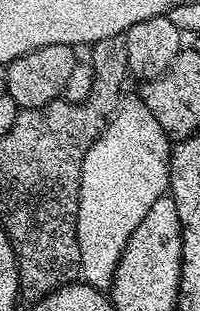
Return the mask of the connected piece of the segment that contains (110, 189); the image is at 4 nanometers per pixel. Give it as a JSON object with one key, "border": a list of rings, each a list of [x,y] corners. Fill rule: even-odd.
{"border":[[[139,99],[125,100],[112,117],[106,131],[90,147],[82,163],[80,180],[80,206],[76,220],[76,242],[80,248],[80,272],[87,284],[95,289],[107,290],[112,283],[120,257],[134,230],[158,198],[165,196],[168,184],[168,159],[170,138],[164,129],[150,115],[144,102]]]}

